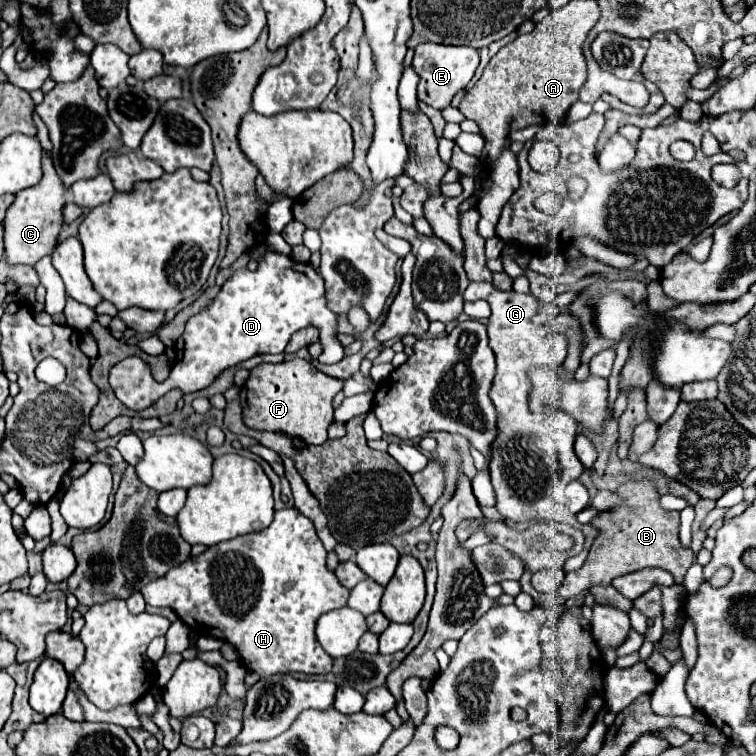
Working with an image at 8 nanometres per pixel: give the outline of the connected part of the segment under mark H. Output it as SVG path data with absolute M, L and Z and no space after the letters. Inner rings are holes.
M296 508L278 510L272 524L256 534L244 534L210 546L200 556L192 556L168 570L162 578L148 582L140 592L146 604L172 608L196 634L232 644L240 652L242 664L260 678L276 672L328 674L332 670L332 658L316 640L316 620L324 612L346 606L350 596L350 590L344 588L336 574L326 566L326 550L316 536L312 520Z

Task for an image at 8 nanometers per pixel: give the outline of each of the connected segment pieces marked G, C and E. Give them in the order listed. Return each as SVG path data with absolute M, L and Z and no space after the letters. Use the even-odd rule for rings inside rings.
M470 282L464 292L464 300L480 298L490 302L492 308L492 316L488 318L488 338L496 354L498 368L490 398L504 420L504 432L492 444L490 460L496 510L502 518L512 522L550 520L574 526L576 516L568 510L562 514L562 508L570 508L566 486L584 470L582 462L574 454L576 422L572 422L572 418L562 410L550 410L544 414L532 414L532 410L528 410L528 390L532 390L528 370L534 366L560 366L566 358L566 338L550 328L546 316L540 314L540 302L532 294L520 294L516 290L504 292L492 282Z
M42 154L42 180L36 186L30 186L28 190L20 190L16 194L12 206L8 208L8 214L4 218L4 250L10 264L30 264L34 266L42 256L52 254L56 246L58 232L62 228L62 208L66 204L66 188L62 186L58 174L54 172L50 154Z
M420 44L420 46L416 46L412 66L420 76L418 100L426 102L428 106L432 106L436 110L450 106L450 100L454 98L454 94L472 80L478 64L480 64L478 50L474 50L470 46L446 46L446 44Z

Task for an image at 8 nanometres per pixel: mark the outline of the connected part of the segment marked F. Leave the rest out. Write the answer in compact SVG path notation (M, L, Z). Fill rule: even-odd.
M288 358L280 364L260 364L250 370L246 384L240 390L240 406L244 424L254 430L288 432L302 438L306 444L324 444L326 430L332 424L332 398L342 390L344 380L322 374L304 358Z

